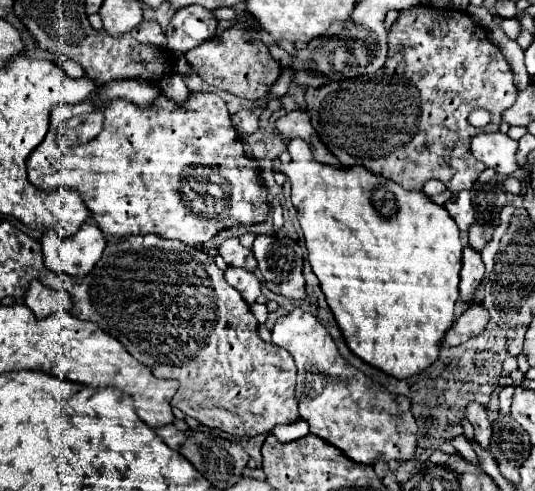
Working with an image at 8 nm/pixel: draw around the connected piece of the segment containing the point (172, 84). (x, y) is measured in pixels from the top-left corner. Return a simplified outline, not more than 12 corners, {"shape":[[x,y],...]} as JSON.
{"shape":[[179,73],[161,79],[161,91],[175,103],[189,95]]}

